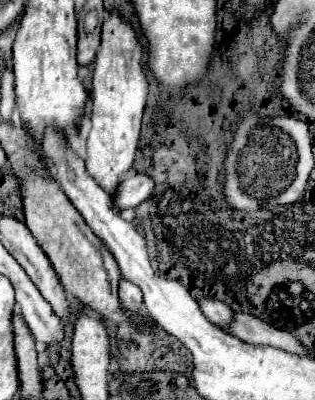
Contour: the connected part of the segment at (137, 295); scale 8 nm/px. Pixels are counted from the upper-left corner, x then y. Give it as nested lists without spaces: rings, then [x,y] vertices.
[[[121,279],[119,281],[119,299],[123,301],[123,307],[131,313],[137,313],[137,309],[143,303],[143,293],[139,287],[135,287],[135,283]]]

